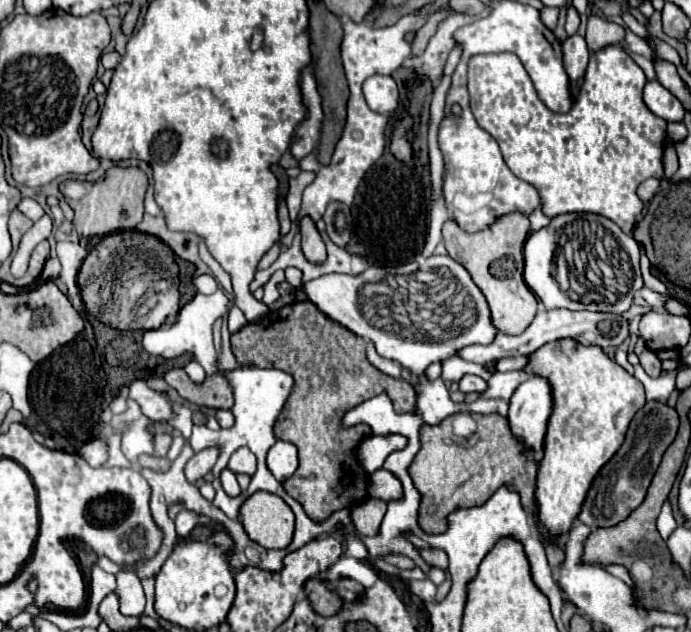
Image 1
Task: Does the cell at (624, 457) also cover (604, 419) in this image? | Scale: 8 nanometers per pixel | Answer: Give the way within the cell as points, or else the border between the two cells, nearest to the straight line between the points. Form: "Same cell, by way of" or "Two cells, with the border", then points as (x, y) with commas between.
Two cells, with the border (586, 496), (599, 470), (602, 470), (602, 467), (623, 444), (630, 423), (633, 421), (635, 414), (646, 404), (646, 401)

